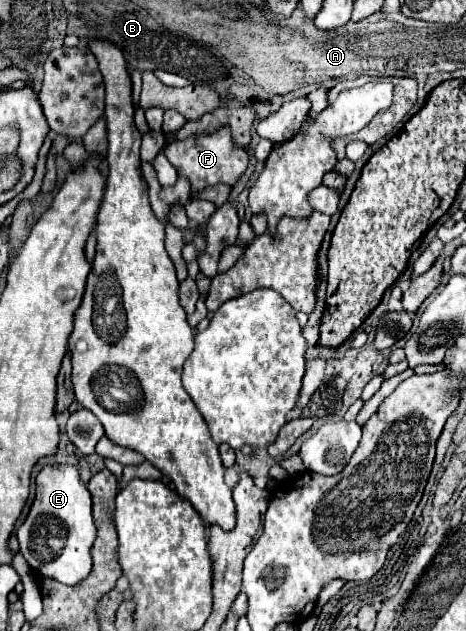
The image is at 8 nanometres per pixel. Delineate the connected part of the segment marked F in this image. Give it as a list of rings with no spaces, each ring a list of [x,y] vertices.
[[[219,129],[213,135],[205,135],[197,139],[177,141],[173,145],[167,145],[163,153],[175,165],[179,175],[185,175],[191,181],[191,193],[195,189],[203,189],[207,185],[217,185],[217,183],[235,185],[241,173],[247,169],[247,151],[235,149],[229,129]]]

